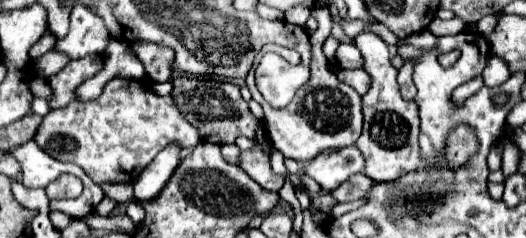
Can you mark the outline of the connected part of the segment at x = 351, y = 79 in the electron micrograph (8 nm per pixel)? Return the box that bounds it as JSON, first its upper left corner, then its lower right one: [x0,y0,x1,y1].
[338,70,370,96]

